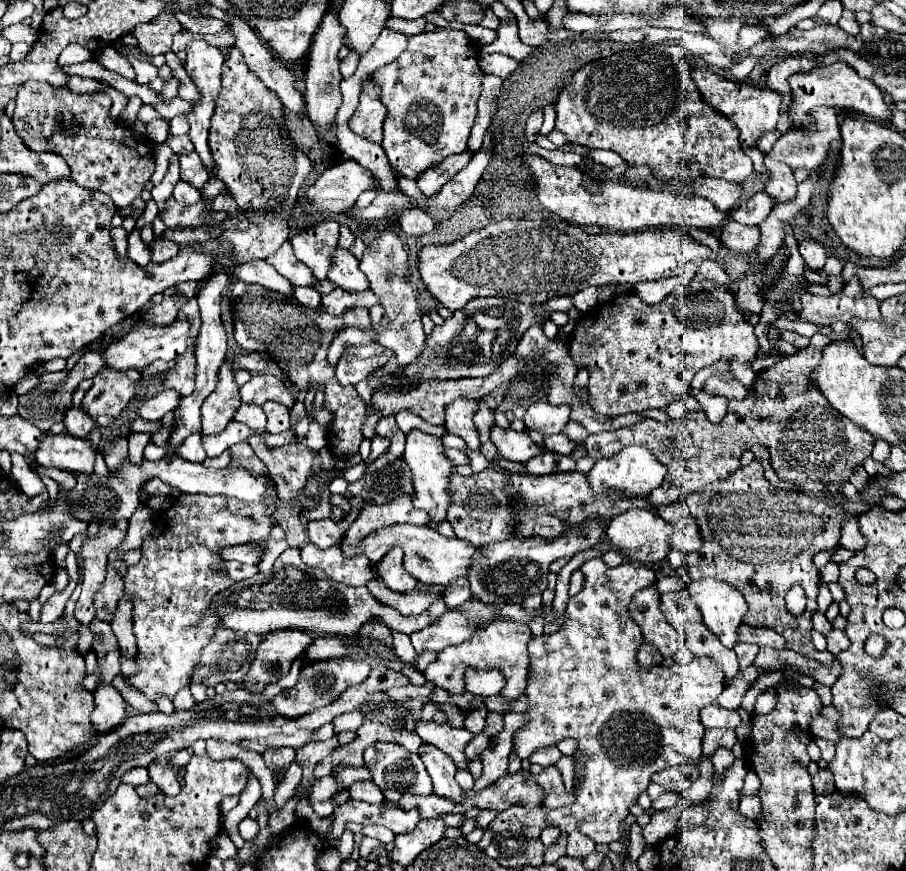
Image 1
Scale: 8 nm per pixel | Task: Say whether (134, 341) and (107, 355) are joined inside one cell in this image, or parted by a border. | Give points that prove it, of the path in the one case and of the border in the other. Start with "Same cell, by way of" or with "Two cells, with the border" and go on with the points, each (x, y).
Same cell, by way of (120, 347)

